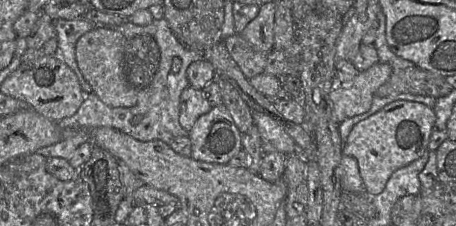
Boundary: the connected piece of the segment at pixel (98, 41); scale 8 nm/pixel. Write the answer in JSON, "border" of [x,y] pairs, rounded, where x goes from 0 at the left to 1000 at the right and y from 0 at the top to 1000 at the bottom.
{"border":[[[213,119],[178,159],[164,212],[171,296],[202,407],[250,478],[283,478],[300,460],[300,403],[279,367],[270,310],[274,181],[274,164],[252,124]]]}

